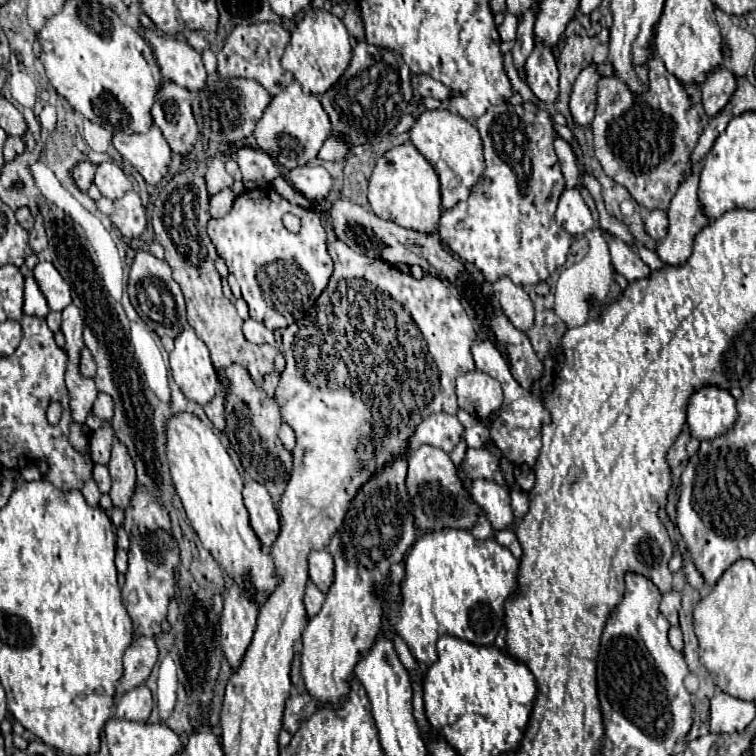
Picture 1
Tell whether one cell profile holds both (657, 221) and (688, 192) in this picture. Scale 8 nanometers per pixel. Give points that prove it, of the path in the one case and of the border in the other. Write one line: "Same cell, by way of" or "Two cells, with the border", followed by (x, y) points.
Two cells, with the border (658, 241), (661, 241), (661, 239), (664, 239), (667, 236), (669, 226), (667, 211)

